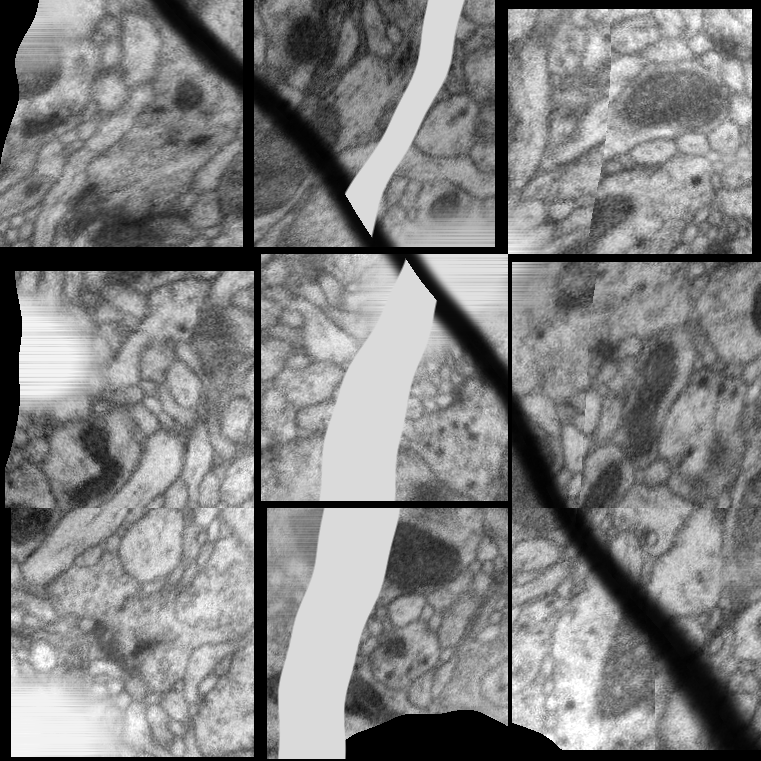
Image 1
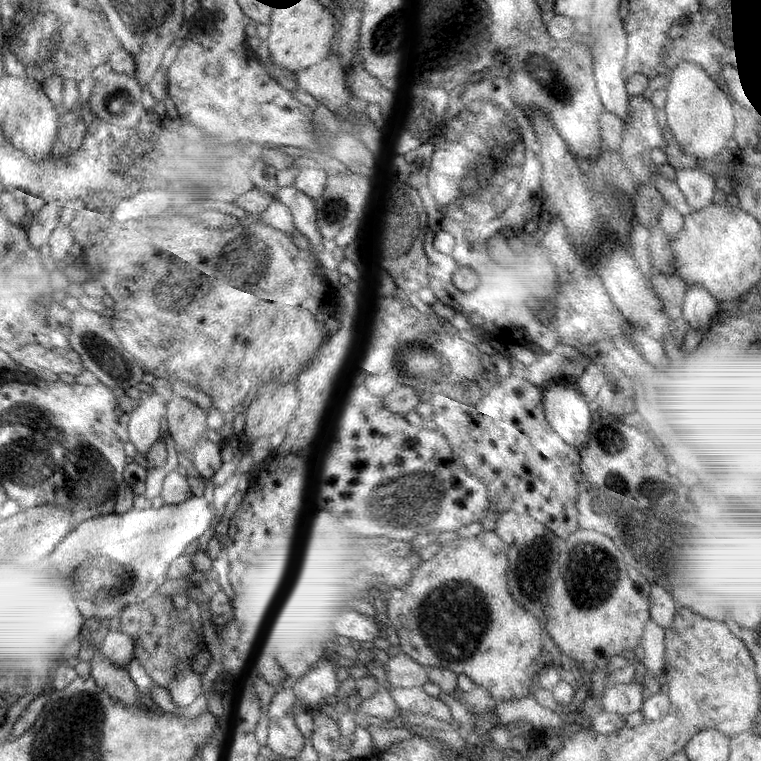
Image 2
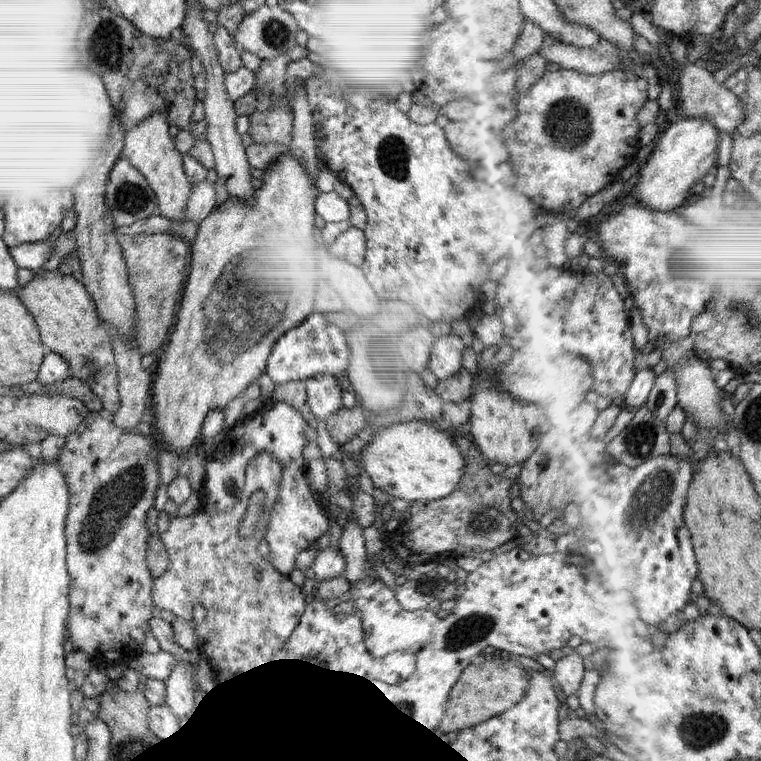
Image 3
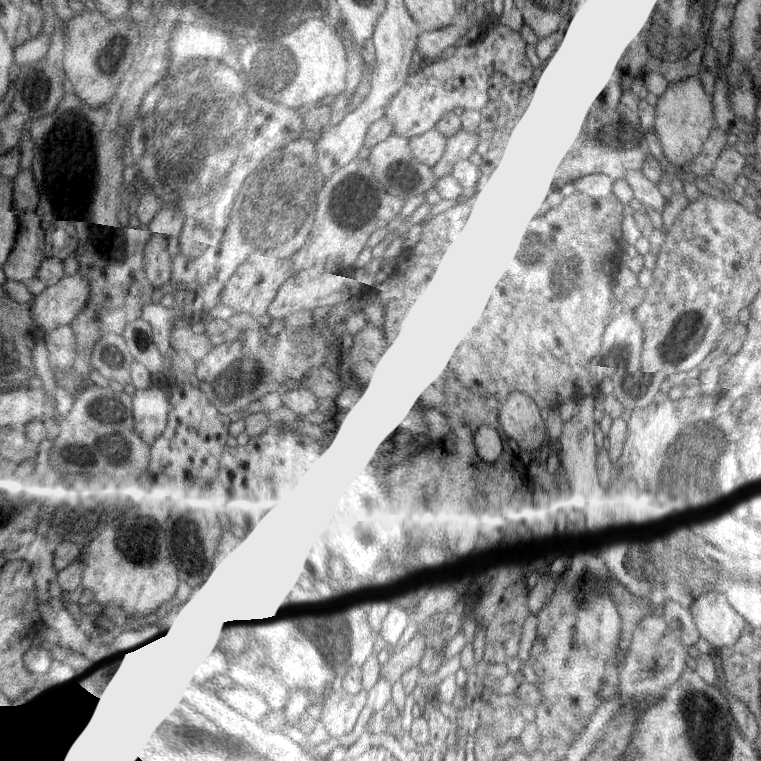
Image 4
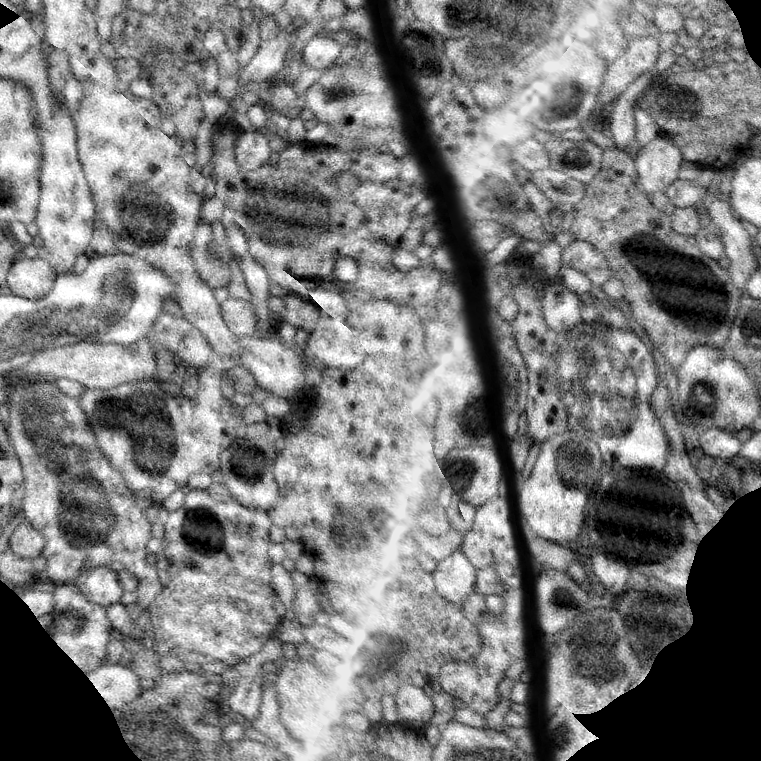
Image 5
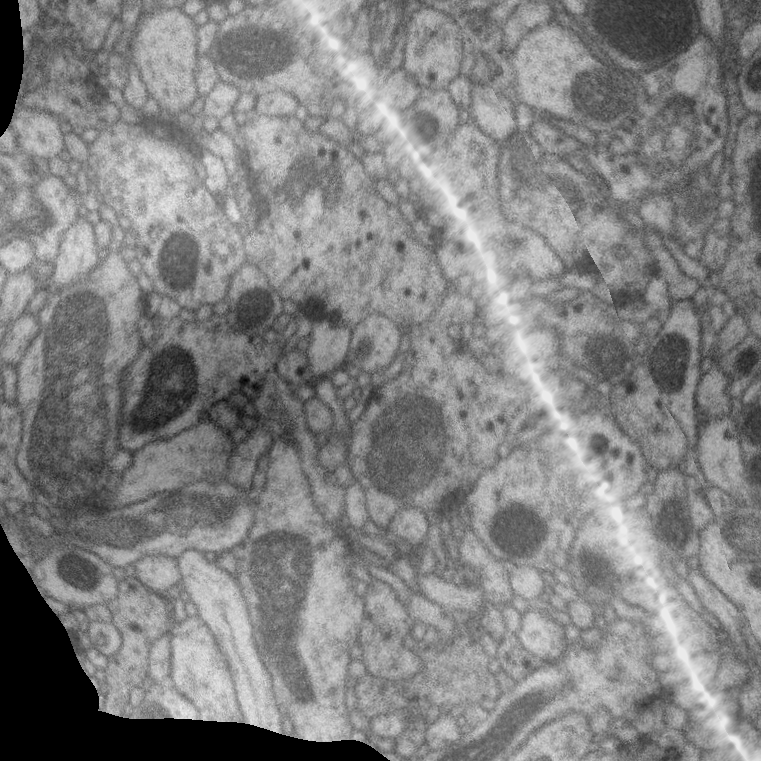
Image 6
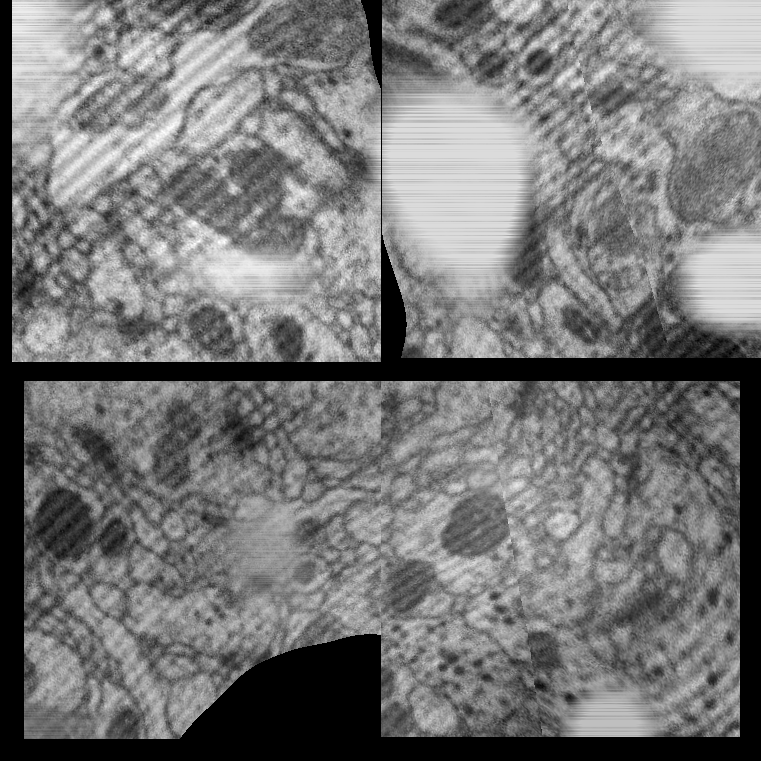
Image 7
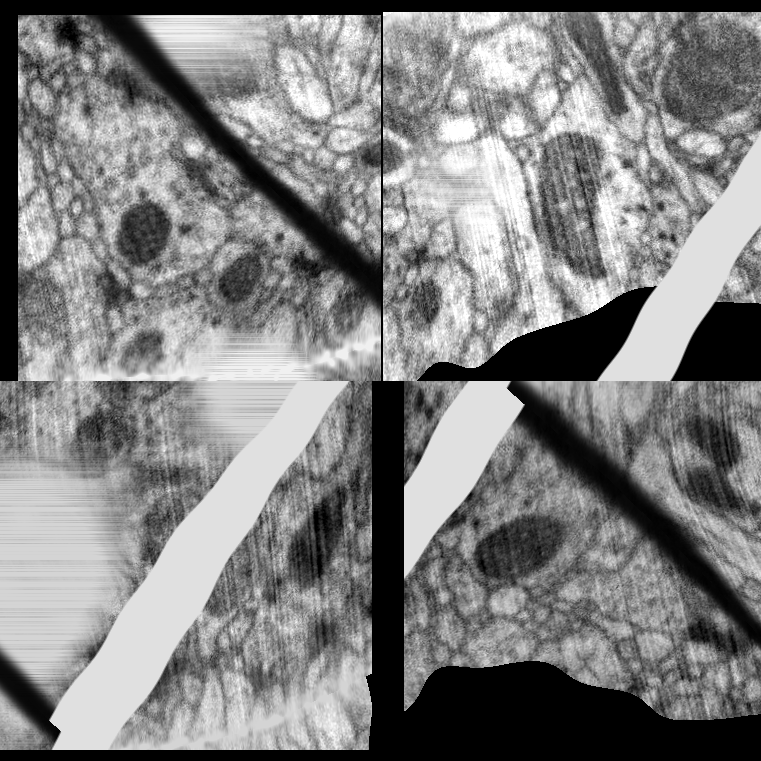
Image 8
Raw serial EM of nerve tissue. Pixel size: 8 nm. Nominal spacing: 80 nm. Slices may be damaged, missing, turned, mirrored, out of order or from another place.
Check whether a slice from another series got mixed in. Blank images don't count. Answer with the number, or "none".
3

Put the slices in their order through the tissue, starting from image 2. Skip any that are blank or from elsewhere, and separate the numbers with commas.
2, 7, 4, 5, 6, 8, 1

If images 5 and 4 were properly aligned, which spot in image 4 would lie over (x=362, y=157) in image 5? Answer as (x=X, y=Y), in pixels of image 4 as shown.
(x=434, y=552)

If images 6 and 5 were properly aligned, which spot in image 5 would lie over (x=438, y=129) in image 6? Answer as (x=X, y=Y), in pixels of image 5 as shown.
(x=477, y=456)

